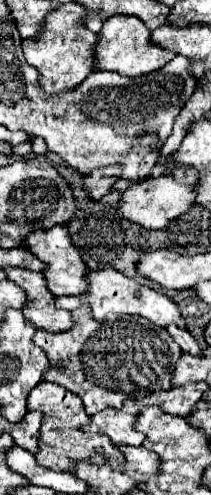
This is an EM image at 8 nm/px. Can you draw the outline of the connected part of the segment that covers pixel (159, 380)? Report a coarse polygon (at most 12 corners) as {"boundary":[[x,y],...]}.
{"boundary":[[142,316],[90,318],[34,344],[88,414],[170,390],[182,350]]}

